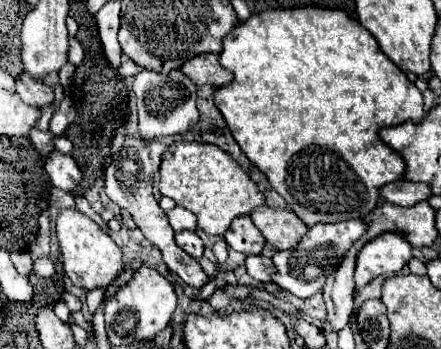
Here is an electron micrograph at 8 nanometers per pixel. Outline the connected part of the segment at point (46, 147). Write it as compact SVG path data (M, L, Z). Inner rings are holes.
M31 129L29 139L33 141L37 153L45 159L45 155L49 155L49 151L55 149L55 135L51 131L41 131L41 129Z

